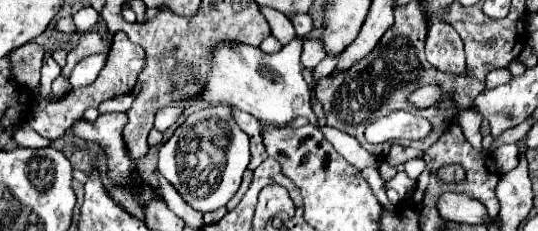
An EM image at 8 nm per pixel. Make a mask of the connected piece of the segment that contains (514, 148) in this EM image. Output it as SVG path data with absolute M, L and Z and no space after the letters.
M502 145L492 151L492 157L500 171L512 171L518 165L518 145Z

